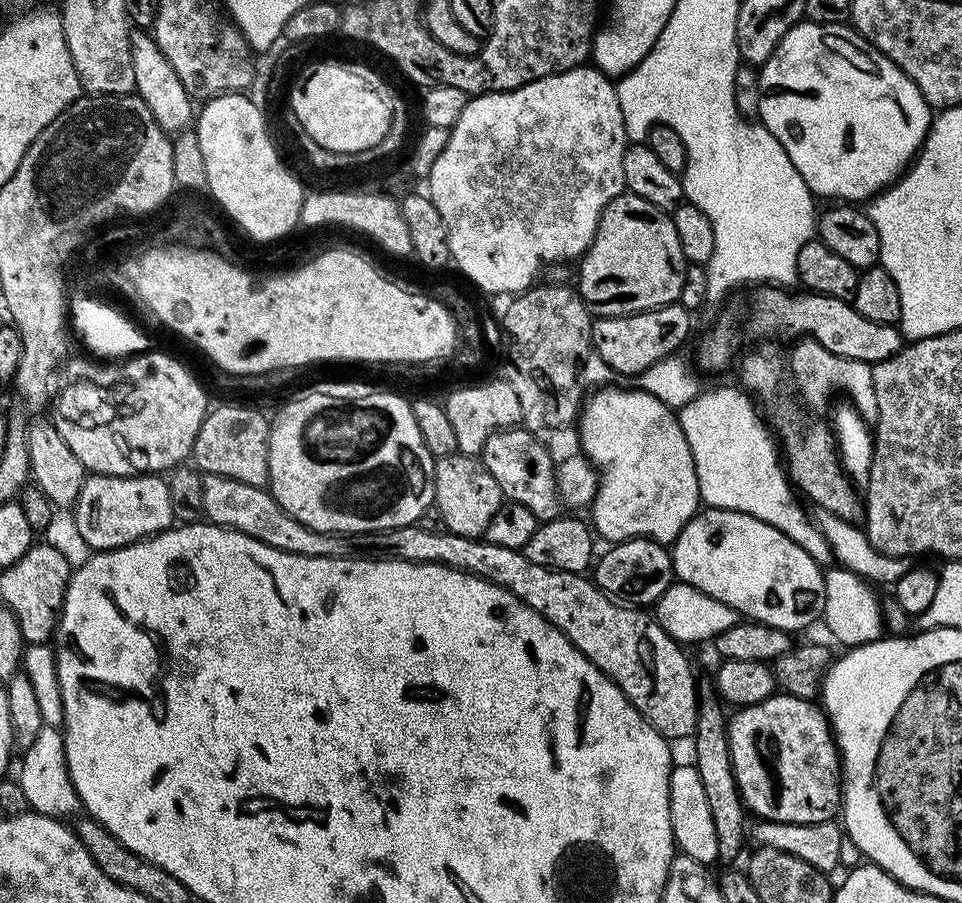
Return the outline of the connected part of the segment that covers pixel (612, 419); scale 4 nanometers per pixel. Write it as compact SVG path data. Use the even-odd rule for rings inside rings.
M600 386L595 389L596 393L592 397L583 401L582 407L578 412L578 424L580 422L580 448L579 451L591 460L598 473L598 483L596 485L596 496L592 499L590 513L592 512L591 527L594 529L597 537L605 536L605 541L615 542L617 540L627 540L633 535L634 530L652 530L664 520L664 524L671 530L681 527L682 522L687 522L696 515L701 507L700 487L698 486L698 474L694 466L694 458L690 454L690 446L686 442L686 434L680 425L680 417L673 409L666 407L654 394L640 391L639 387L632 388L608 388L609 386Z

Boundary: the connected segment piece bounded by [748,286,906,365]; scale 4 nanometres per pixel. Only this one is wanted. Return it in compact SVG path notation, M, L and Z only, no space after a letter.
M760 286L756 293L752 296L752 301L748 304L748 328L756 336L777 336L780 340L792 340L797 338L807 338L809 340L817 340L830 354L834 354L843 360L857 360L858 362L866 362L867 364L874 365L882 362L886 358L890 358L894 353L900 351L904 347L906 341L896 324L883 324L882 322L870 322L870 318L866 318L863 314L858 314L858 310L852 303L846 300L839 300L838 298L830 298L829 296L820 296L816 292L809 292L807 290L799 290L800 292L792 292L796 290L789 290L784 286Z

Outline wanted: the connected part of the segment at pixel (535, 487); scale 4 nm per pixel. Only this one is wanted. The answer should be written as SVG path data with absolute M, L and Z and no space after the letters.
M523 426L502 428L488 438L482 453L486 470L494 474L505 501L513 500L526 506L536 515L537 521L554 520L561 515L562 505L556 492L556 464L543 444L541 437Z

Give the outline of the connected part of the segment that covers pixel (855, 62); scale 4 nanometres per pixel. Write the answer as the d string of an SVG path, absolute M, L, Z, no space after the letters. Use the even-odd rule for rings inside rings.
M795 24L778 42L772 57L758 69L759 123L765 124L770 134L782 142L798 174L802 174L819 197L836 196L832 198L840 202L864 202L877 195L907 169L934 119L933 109L918 86L848 24Z

